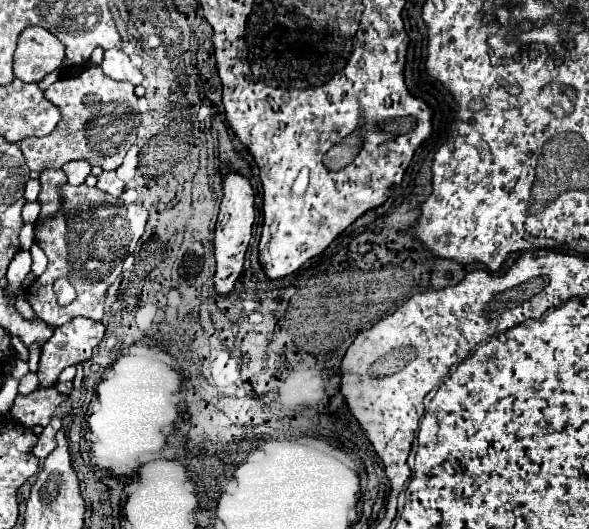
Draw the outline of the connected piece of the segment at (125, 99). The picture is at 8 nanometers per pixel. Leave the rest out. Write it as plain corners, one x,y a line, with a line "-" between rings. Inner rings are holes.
90,66
78,76
54,82
44,96
58,106
62,120
48,136
20,142
30,170
58,170
70,160
86,160
90,166
100,166
102,170
116,170
122,164
126,152
136,142
136,126
140,124
138,98
130,82
110,80
102,70

